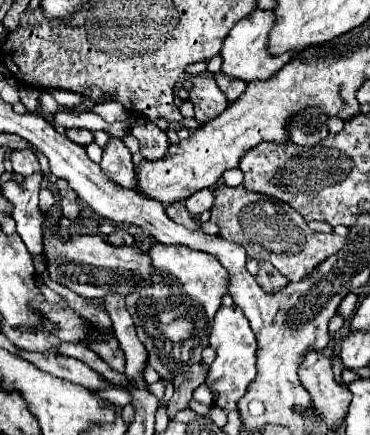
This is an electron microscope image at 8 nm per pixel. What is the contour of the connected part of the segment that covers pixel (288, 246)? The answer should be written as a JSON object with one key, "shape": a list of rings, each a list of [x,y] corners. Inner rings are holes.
{"shape":[[[223,182],[215,188],[215,202],[211,206],[211,222],[219,226],[219,236],[239,242],[247,250],[247,260],[271,262],[287,280],[299,282],[305,278],[323,258],[337,254],[343,248],[345,238],[335,232],[313,232],[303,216],[285,202],[273,200],[265,194],[243,190],[243,186],[227,186]]]}

